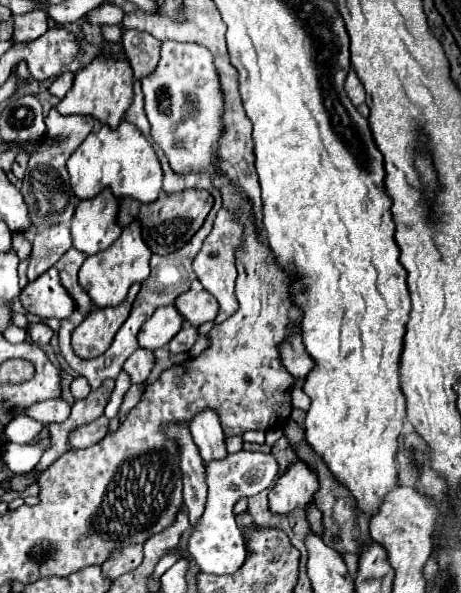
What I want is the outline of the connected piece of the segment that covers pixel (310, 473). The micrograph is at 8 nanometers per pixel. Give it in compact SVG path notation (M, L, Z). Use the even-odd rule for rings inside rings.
M302 459L292 461L284 475L278 477L272 491L268 493L270 511L288 513L298 505L308 505L312 501L312 495L316 493L316 487L318 487L316 471L308 467L308 463L302 463Z

